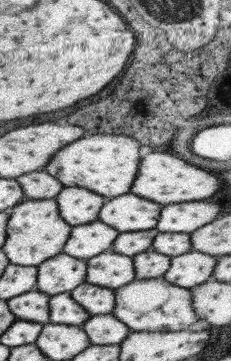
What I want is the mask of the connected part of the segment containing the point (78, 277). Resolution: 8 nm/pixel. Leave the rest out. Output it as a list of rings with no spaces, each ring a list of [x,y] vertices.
[[[59,253],[36,267],[34,289],[51,296],[71,291],[83,281],[85,281],[85,261]]]

